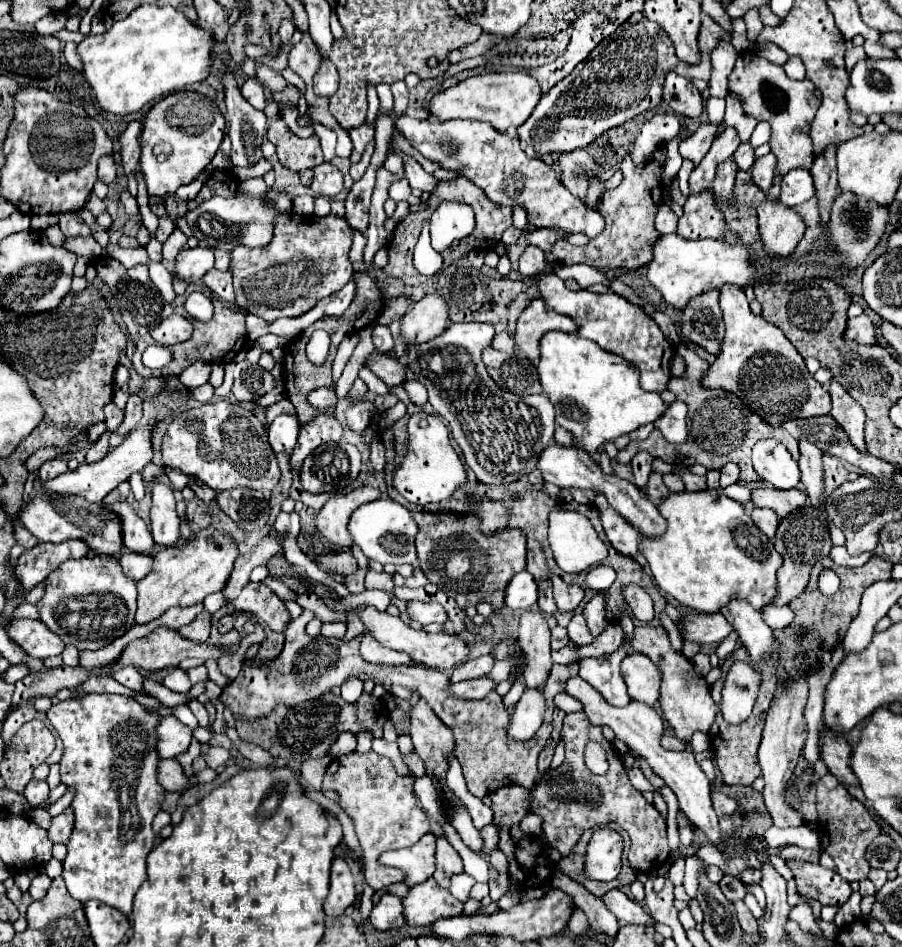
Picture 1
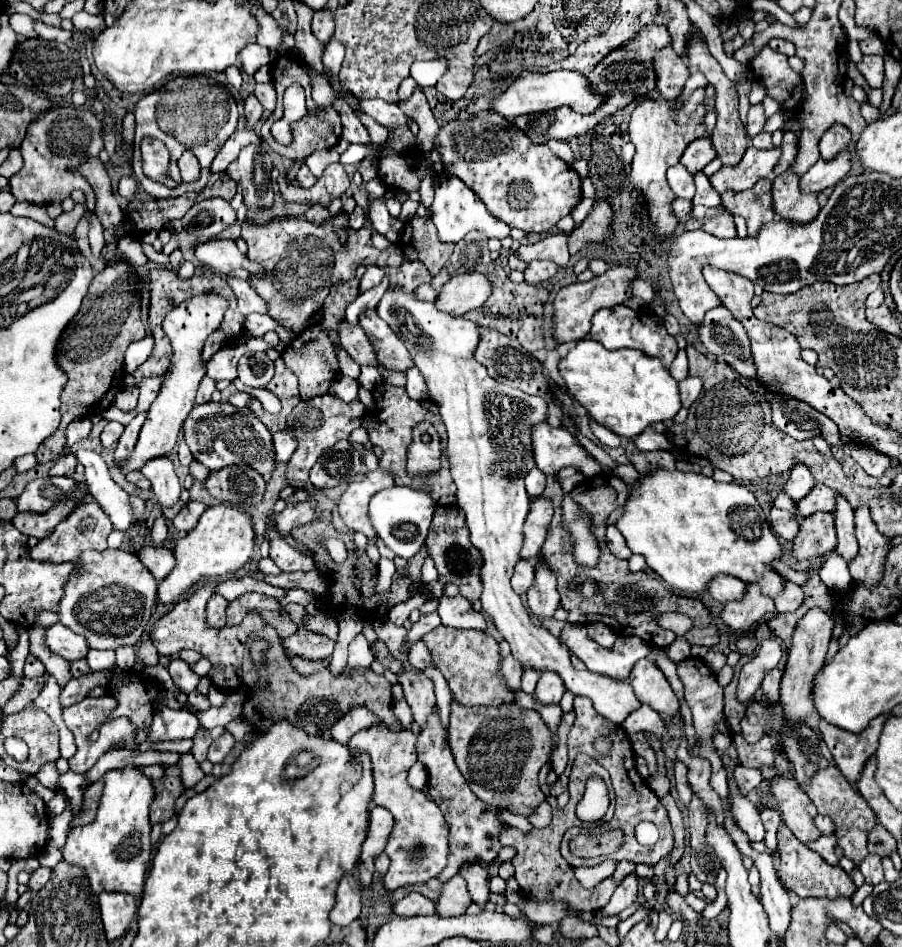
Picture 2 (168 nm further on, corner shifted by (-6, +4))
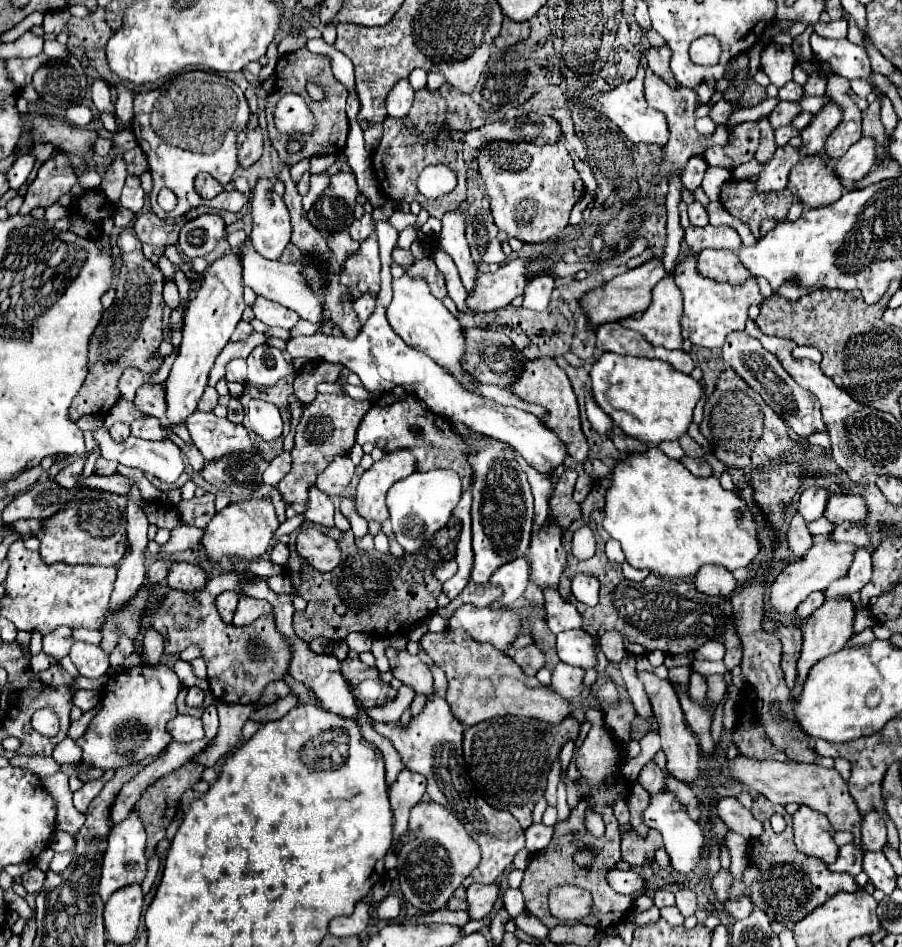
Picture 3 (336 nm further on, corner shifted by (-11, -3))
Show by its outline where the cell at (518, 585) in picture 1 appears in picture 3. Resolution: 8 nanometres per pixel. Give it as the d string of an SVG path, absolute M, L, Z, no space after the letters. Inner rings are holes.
M516 558L512 562L506 562L504 566L500 566L492 576L490 576L490 584L492 586L500 586L504 590L502 600L492 603L492 608L512 607L516 604L526 588L528 582L528 572L530 566L526 562L526 558Z

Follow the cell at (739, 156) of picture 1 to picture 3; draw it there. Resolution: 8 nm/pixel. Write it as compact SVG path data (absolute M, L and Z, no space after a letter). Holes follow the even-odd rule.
M794 126L778 128L778 130L776 130L776 144L778 144L778 146L784 146L784 144L788 144L788 140L790 140L792 136L800 136L800 130L796 130Z

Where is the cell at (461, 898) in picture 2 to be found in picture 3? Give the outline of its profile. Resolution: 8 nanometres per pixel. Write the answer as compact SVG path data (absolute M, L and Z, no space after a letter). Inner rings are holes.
M472 884L468 886L466 894L468 894L468 906L470 906L468 914L472 914L472 920L482 920L494 910L494 904L500 894L500 886L498 884L488 884L488 886Z

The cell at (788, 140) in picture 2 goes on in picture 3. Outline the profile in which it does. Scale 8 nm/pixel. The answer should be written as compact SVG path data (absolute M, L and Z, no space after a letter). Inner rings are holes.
M830 102L826 108L822 108L814 120L802 130L804 146L800 148L800 154L820 154L822 146L828 138L828 134L840 124L842 120L842 108L836 102Z

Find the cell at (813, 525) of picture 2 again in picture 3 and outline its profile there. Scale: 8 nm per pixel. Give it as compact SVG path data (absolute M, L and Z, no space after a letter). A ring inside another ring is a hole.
M842 522L836 526L836 530L830 534L832 540L840 540L840 542L852 542L858 548L870 544L870 536L868 532L862 530L864 522Z

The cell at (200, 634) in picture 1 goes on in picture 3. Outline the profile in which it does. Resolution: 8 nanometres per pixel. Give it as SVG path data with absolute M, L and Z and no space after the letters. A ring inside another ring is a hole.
M222 592L216 600L218 600L218 612L222 616L224 622L232 622L234 612L236 612L236 604L238 604L238 594L236 592Z

